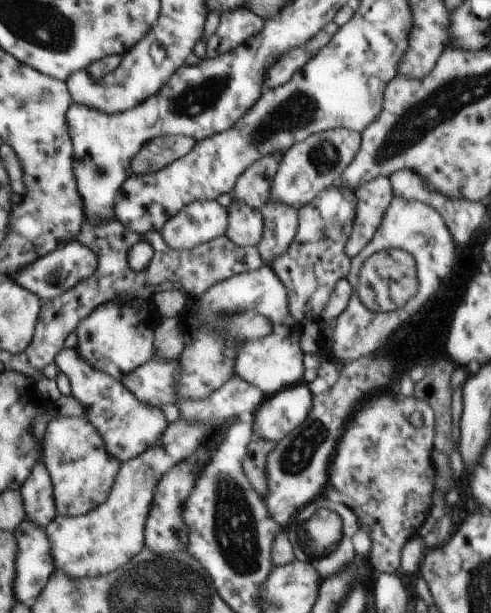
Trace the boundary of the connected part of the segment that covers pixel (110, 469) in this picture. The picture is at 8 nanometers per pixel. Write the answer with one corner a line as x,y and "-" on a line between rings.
83,415
53,418
43,437
42,449
43,465
47,467
56,484
54,499
58,515
77,517
93,511
107,501
122,464
115,457
111,457
111,453
107,453
103,437
87,417

